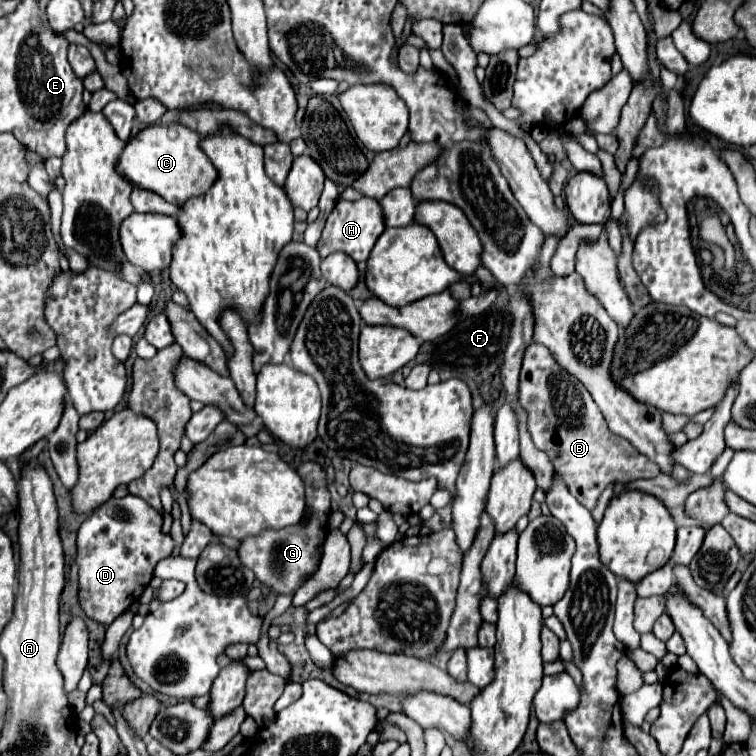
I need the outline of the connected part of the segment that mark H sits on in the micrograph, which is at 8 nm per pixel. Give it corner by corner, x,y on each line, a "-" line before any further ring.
363,197
359,201
345,201
339,199
335,209
331,211
331,215
327,217
327,223
323,227
323,235
319,239
317,251
319,255
325,259
327,255
335,253
335,251
343,251
347,253
353,261
367,261
375,241
379,239
379,235
385,231
385,223
383,223
383,211
379,207
379,201
371,199
371,197

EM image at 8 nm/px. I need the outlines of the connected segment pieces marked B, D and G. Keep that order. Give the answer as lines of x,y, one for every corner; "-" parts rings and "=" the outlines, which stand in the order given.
539,343
529,345
525,353
519,379
519,403
527,411
527,431
535,447
549,455
571,495
587,509
595,507
599,495
611,483
629,483
661,473
659,467
635,451
627,439
609,431
591,393
579,379
573,379
571,373
561,371
551,351
=
127,495
127,497
121,497
121,499
111,497
109,501
105,501
99,509
95,509
95,511
83,521
83,525
81,525
81,529
79,529
79,535
77,535
77,565
79,565
79,599
81,599
81,605
83,605
83,611
85,611
87,617
95,619
97,623
101,623
101,625
105,625
105,627
109,627
121,613
125,613
125,611
141,597
143,589
145,589
145,587
149,585
149,581
153,579
155,565
157,565
161,559
169,557
169,555
173,553
173,547
175,547
175,541
173,541
171,533
165,535
165,533
161,531
161,527
163,527
163,515
161,515
159,511
155,511
149,503
143,503
143,499
139,499
139,497
135,497
135,495
=
303,463
299,467
299,475
303,477
305,487
307,487
307,509
311,511
309,523
307,525
299,523
299,525
285,527
279,531
267,529
257,537
247,537
239,547
239,559
243,559
243,565
247,565
265,587
273,589
279,595
287,595
293,589
297,589
301,583
301,577
317,569
319,551
321,551
325,531
327,531
325,529
327,517
331,511
331,501
329,501
323,467
317,463

